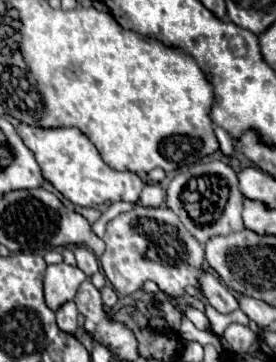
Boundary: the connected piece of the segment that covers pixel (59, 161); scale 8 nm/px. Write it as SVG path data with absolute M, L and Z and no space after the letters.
M16 124L24 144L34 152L46 182L50 182L70 204L94 208L106 202L138 202L144 182L134 172L116 172L104 164L96 146L78 128L40 128Z

